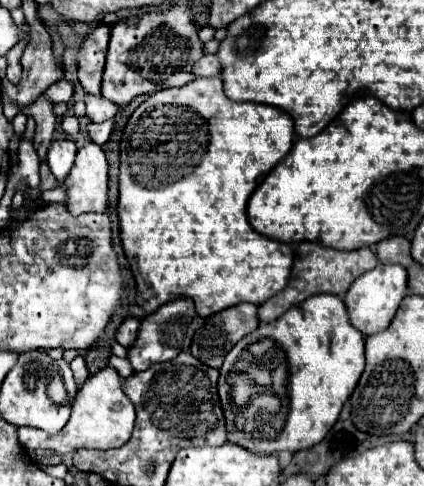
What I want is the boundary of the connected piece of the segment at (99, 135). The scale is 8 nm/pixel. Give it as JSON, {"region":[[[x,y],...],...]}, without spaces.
{"region":[[[110,119],[110,121],[104,121],[104,123],[88,123],[86,131],[88,131],[88,135],[94,143],[104,145],[110,139],[112,131],[114,131],[114,121]]]}

